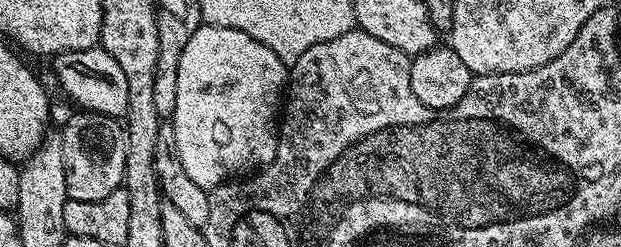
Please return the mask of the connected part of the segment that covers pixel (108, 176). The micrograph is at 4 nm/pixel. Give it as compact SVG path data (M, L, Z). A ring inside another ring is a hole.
M74 111L63 123L60 136L64 147L64 179L69 200L81 199L83 203L96 203L96 199L104 199L112 195L112 191L123 188L126 179L126 130L119 118L89 111Z

